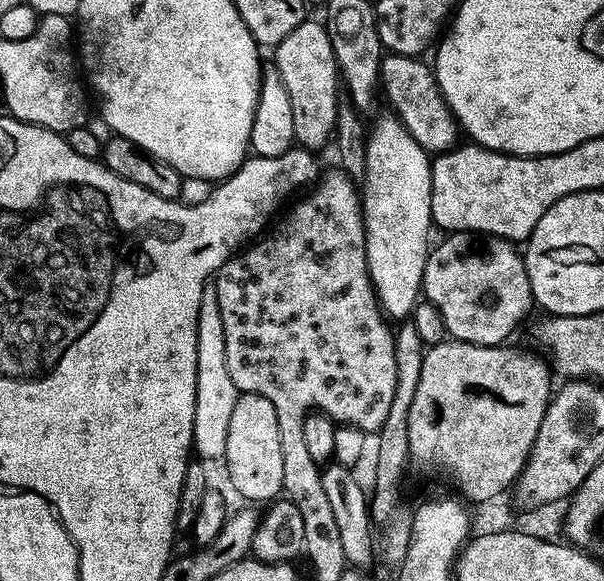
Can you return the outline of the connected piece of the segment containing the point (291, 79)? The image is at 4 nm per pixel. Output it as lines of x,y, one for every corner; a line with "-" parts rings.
305,21
274,48
274,66
282,73
282,85
290,93
290,109
294,112
295,142
305,149
317,149
333,138
336,129
338,68
332,35
323,22

